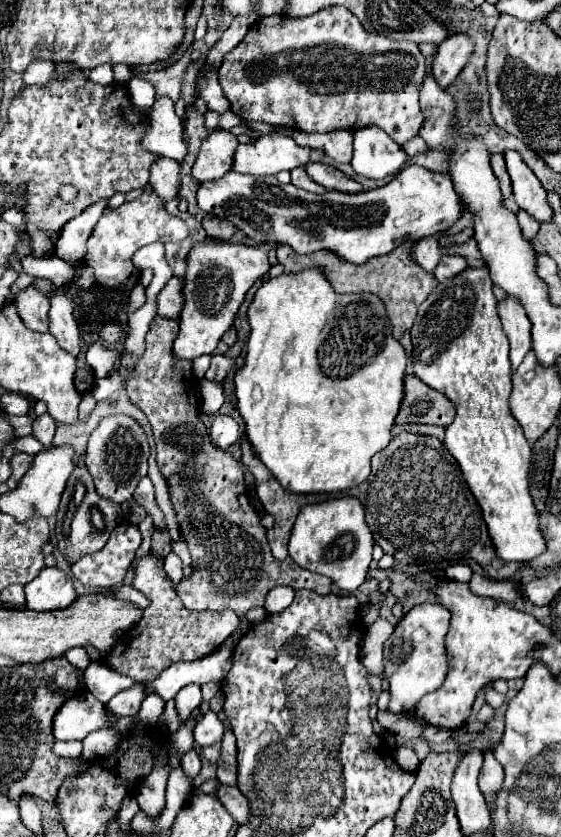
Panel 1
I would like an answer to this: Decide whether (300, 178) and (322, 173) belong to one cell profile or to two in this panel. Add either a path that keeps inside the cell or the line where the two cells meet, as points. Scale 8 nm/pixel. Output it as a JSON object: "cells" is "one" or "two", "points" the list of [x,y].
{"cells":"two","points":[[305,166],[306,174],[309,174],[310,178],[314,179],[314,182],[326,188],[327,191]]}

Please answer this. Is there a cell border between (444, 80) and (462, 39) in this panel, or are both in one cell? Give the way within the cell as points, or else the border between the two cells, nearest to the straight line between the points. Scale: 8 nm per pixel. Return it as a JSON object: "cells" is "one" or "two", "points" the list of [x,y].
{"cells":"one","points":[[450,75],[447,56]]}

